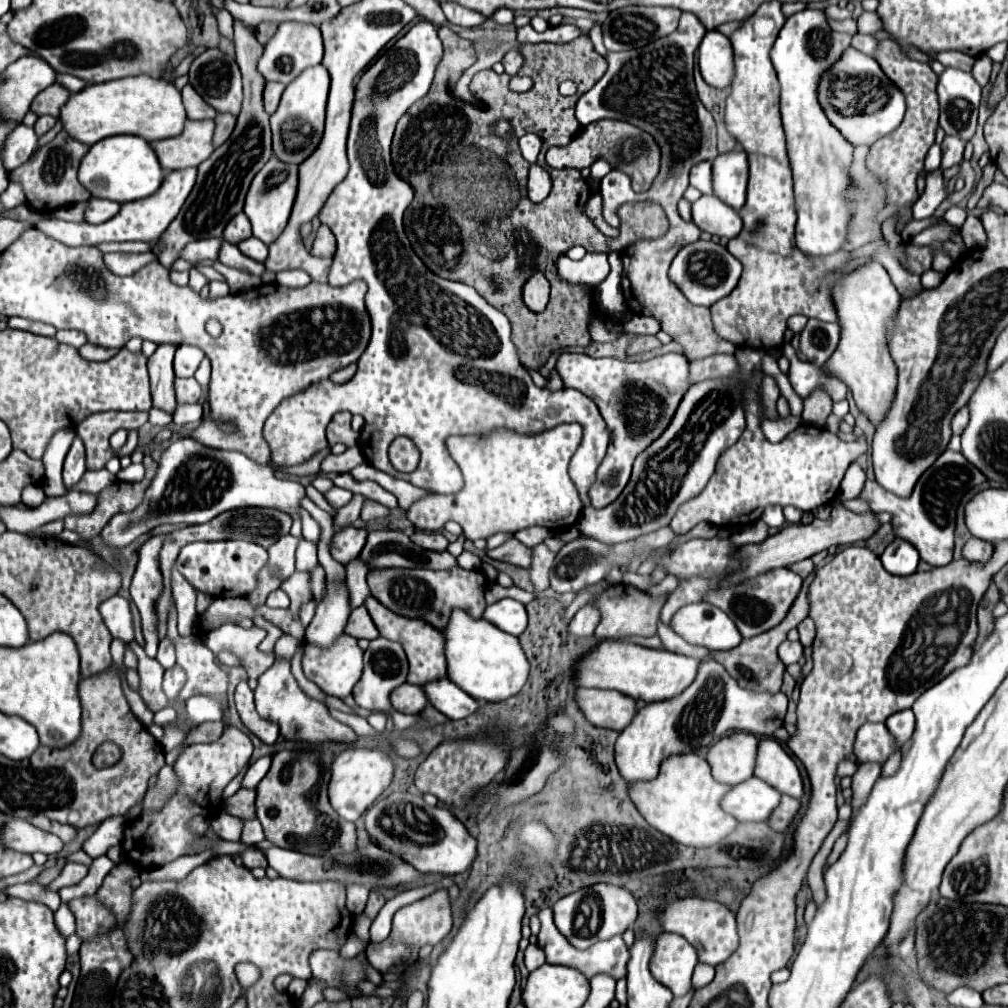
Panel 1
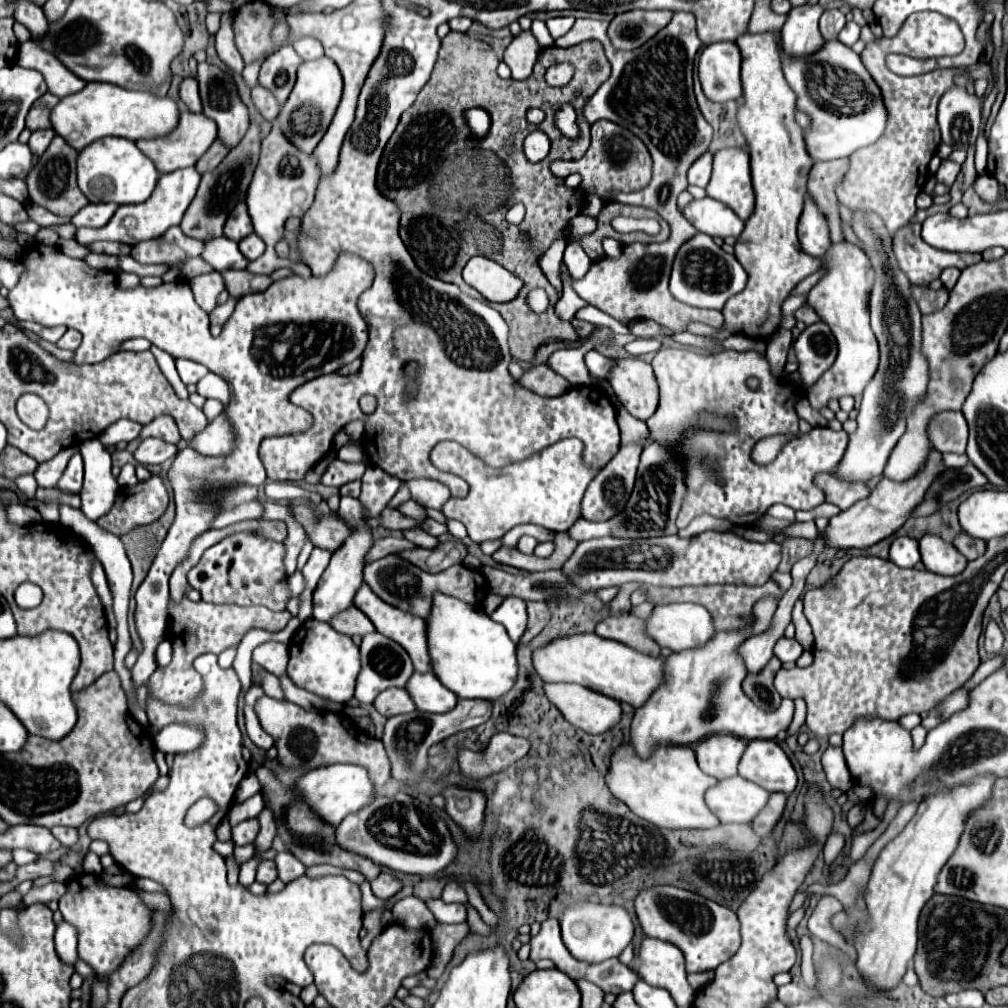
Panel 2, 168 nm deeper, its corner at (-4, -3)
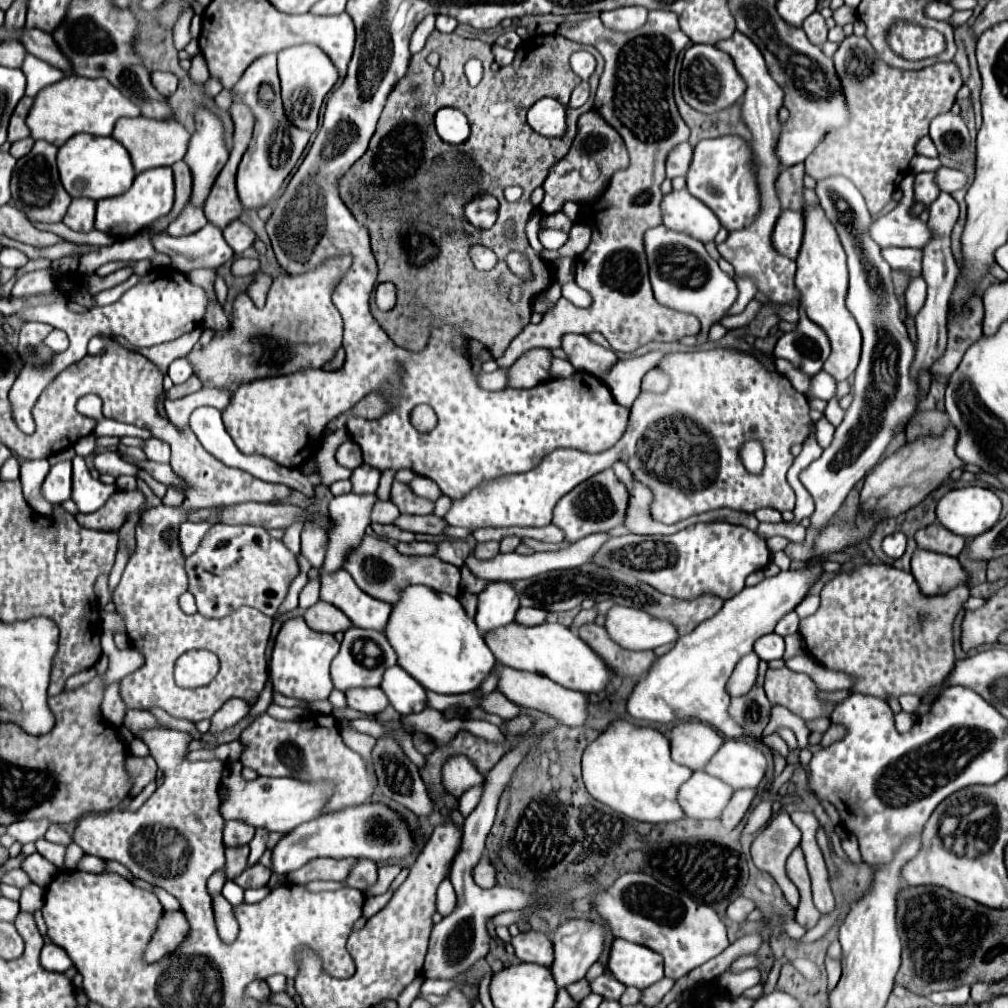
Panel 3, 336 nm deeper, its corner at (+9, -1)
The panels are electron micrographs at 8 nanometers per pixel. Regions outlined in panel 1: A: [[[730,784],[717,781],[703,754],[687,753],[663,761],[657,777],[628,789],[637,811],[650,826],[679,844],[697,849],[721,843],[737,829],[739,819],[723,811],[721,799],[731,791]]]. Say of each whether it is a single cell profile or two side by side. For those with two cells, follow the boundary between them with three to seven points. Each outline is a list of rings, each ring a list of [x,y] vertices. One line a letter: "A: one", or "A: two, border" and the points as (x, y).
A: one

